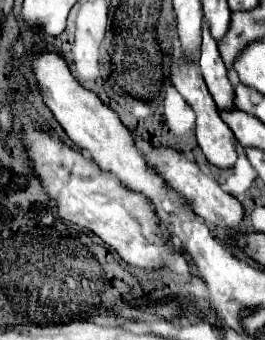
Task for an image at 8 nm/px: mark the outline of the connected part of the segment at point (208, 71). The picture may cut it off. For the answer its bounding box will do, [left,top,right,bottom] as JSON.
[198,22,234,108]

